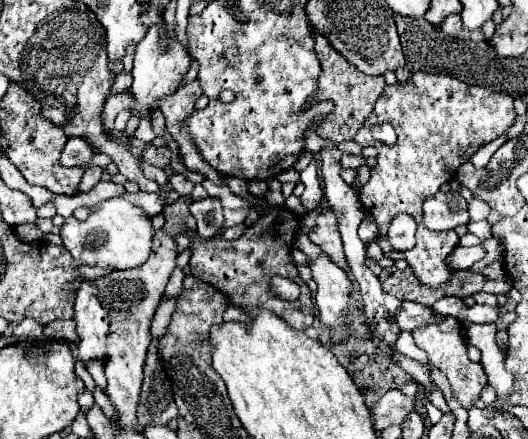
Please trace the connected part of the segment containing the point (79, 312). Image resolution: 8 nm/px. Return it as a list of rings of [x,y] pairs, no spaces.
[[[84,280],[80,284],[74,310],[76,310],[74,320],[78,322],[76,332],[80,336],[78,360],[84,366],[88,366],[94,360],[106,362],[108,360],[106,336],[110,328],[110,318],[98,302],[98,288],[90,280]]]

